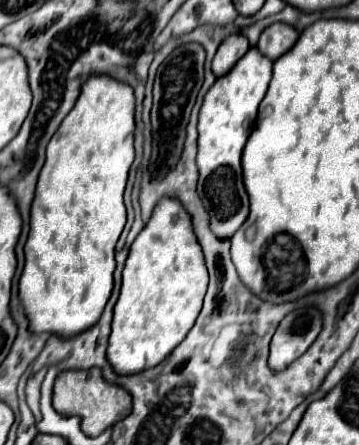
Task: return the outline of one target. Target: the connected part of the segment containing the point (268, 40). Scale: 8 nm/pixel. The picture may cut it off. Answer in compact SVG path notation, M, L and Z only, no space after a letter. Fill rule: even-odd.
M277 22L261 32L257 48L269 60L277 60L279 56L283 56L285 52L289 52L295 46L297 38L299 38L299 34L293 26Z

